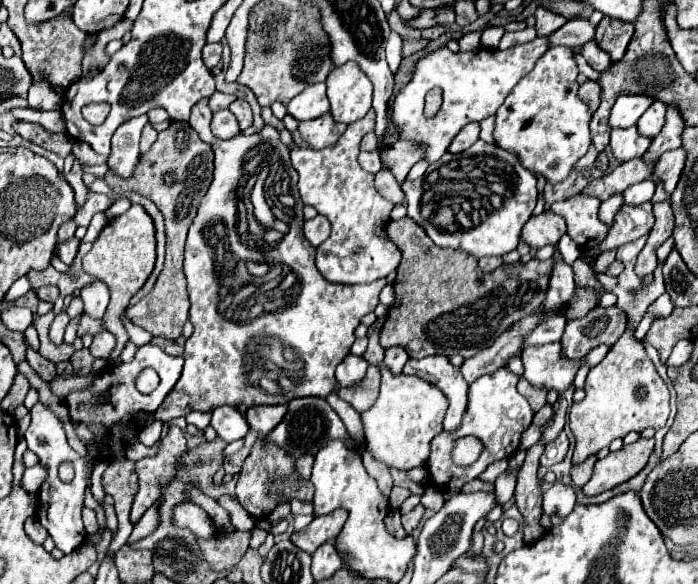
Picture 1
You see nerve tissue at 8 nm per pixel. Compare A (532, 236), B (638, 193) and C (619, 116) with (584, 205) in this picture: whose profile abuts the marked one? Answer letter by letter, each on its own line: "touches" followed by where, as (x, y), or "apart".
A: touches (562, 217)
B: apart
C: apart

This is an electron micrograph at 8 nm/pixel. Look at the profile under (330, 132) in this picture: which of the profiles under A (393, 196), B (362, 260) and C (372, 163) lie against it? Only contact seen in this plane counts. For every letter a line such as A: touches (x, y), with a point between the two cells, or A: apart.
A: apart
B: touches (322, 148)
C: apart

